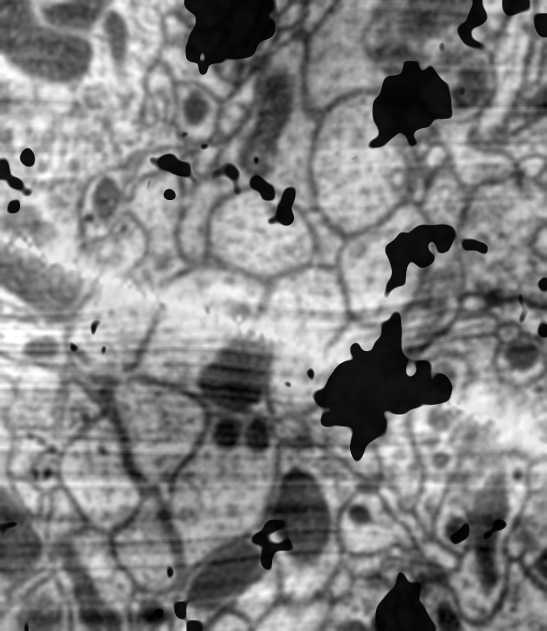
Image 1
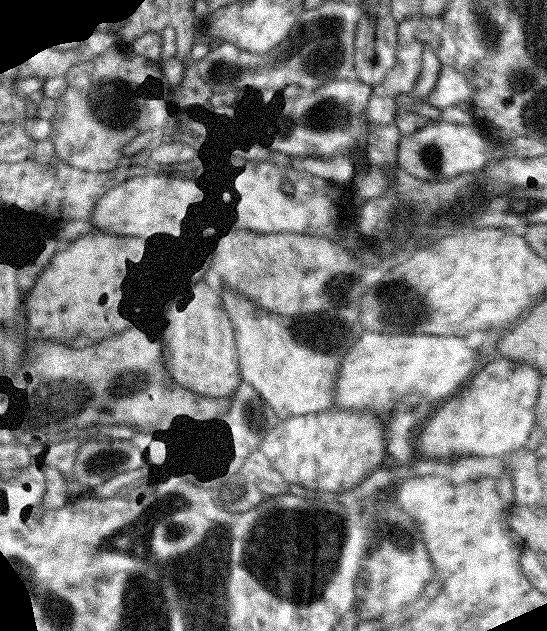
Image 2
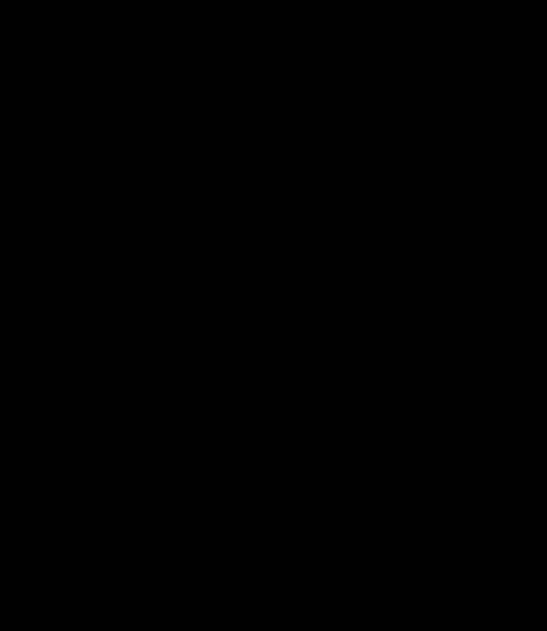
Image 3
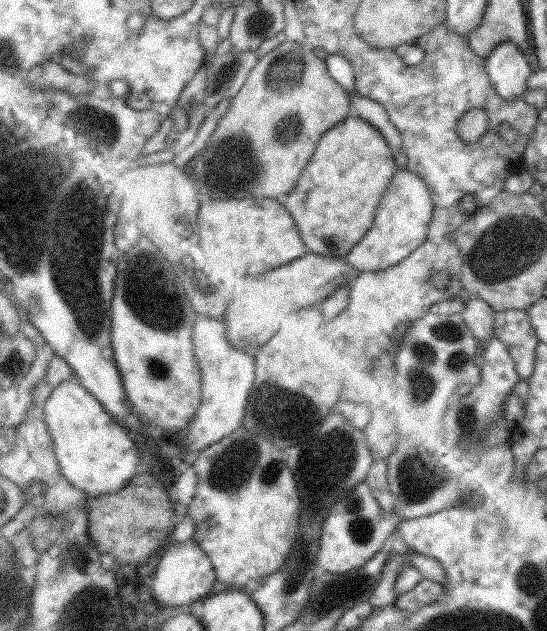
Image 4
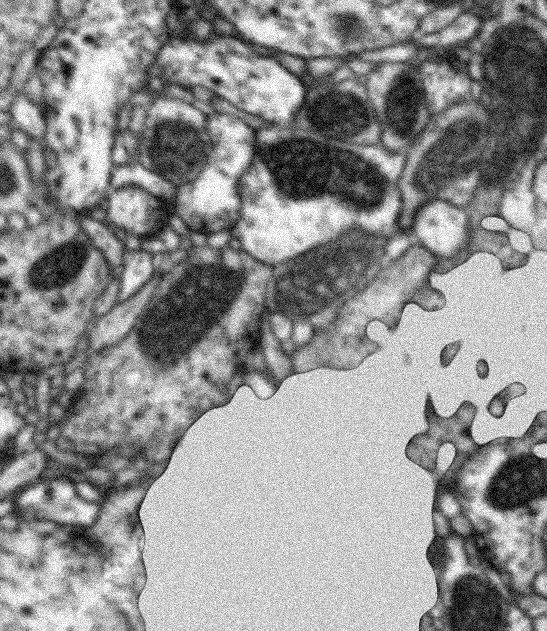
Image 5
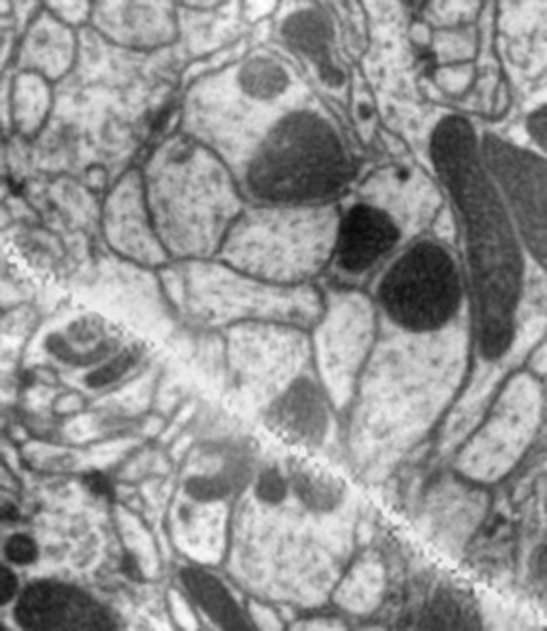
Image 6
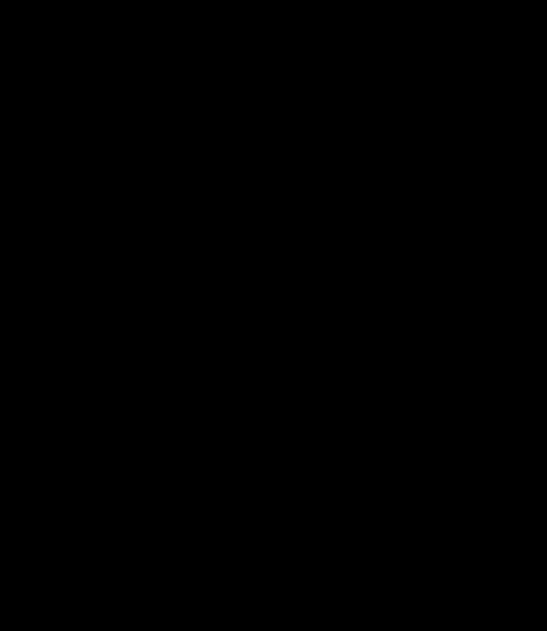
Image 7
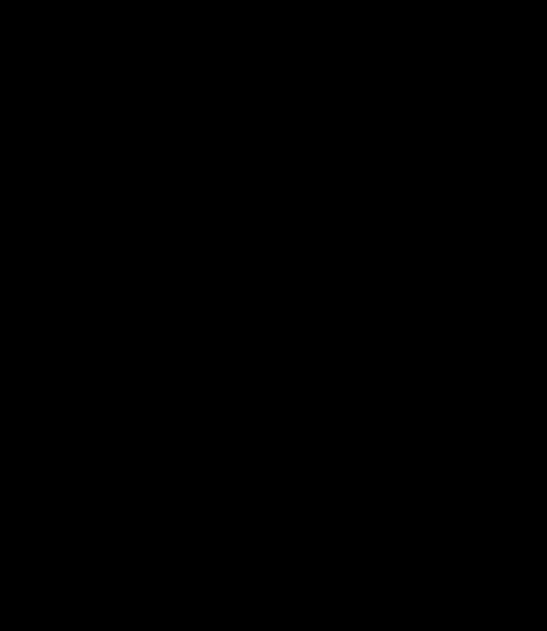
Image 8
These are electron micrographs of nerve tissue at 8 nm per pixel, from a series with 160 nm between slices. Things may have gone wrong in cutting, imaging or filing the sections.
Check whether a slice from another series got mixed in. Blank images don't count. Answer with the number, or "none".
5

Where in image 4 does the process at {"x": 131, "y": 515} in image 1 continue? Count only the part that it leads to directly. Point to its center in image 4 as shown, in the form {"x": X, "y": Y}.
{"x": 96, "y": 457}

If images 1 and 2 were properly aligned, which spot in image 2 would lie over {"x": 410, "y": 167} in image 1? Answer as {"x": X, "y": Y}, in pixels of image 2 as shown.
{"x": 68, "y": 245}

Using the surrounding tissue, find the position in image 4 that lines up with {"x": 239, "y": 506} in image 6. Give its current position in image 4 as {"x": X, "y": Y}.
{"x": 310, "y": 507}

